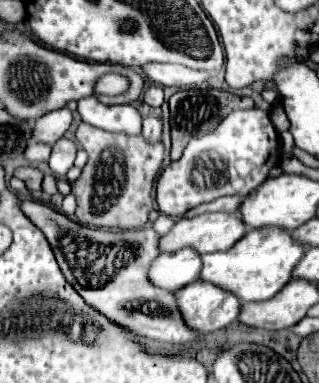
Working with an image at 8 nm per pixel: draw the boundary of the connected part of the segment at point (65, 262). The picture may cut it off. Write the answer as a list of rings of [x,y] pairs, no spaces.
[[[24,200],[20,208],[30,218],[30,222],[44,232],[46,240],[54,250],[62,274],[92,308],[96,308],[112,322],[128,328],[136,336],[170,342],[176,346],[200,344],[202,334],[194,332],[192,328],[186,328],[186,322],[178,312],[174,292],[166,292],[164,288],[150,284],[146,276],[150,264],[160,254],[160,234],[156,234],[152,228],[108,232],[82,226],[56,212],[54,208],[34,200]]]

